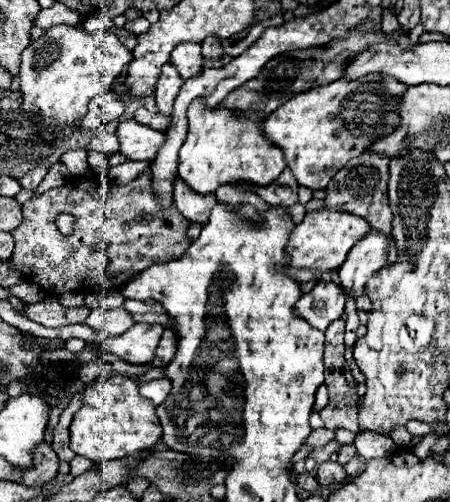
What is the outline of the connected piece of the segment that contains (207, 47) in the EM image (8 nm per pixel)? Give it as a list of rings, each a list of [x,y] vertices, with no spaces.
[[[210,35],[208,39],[204,39],[204,43],[202,43],[202,55],[204,57],[218,59],[222,53],[224,53],[224,49],[222,49],[220,39],[216,39],[216,35]]]

